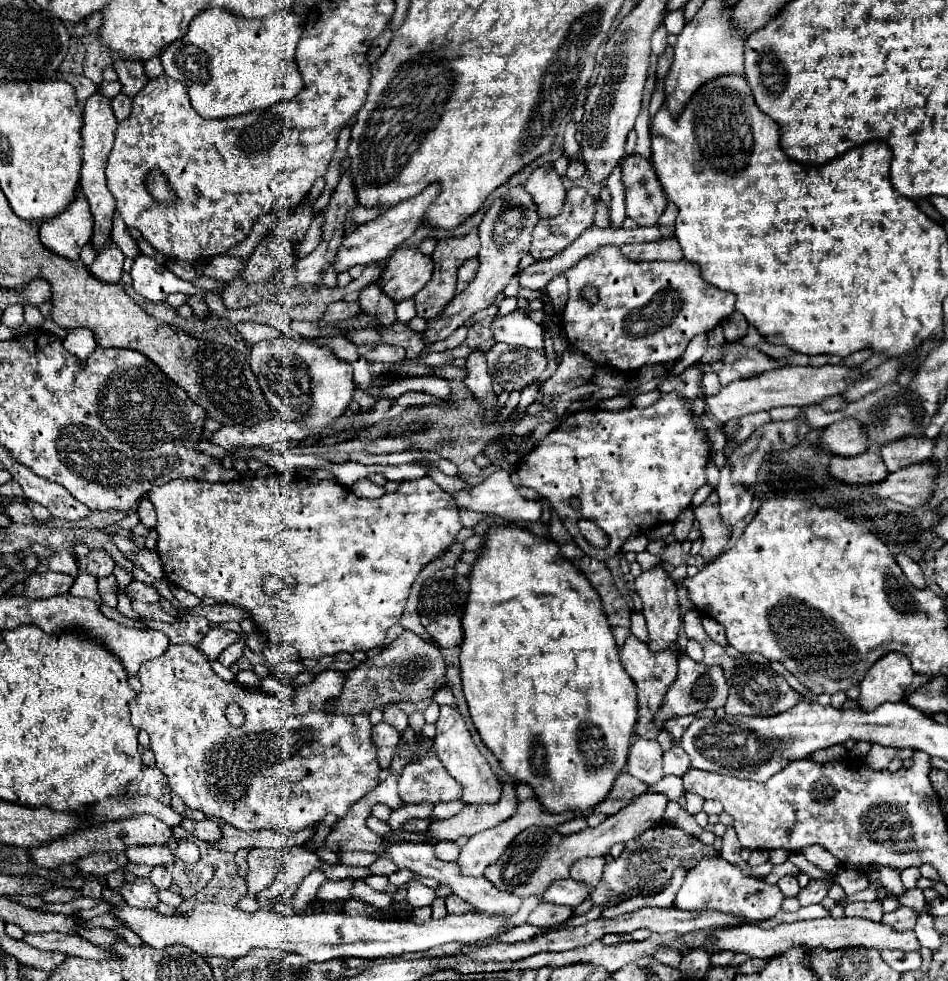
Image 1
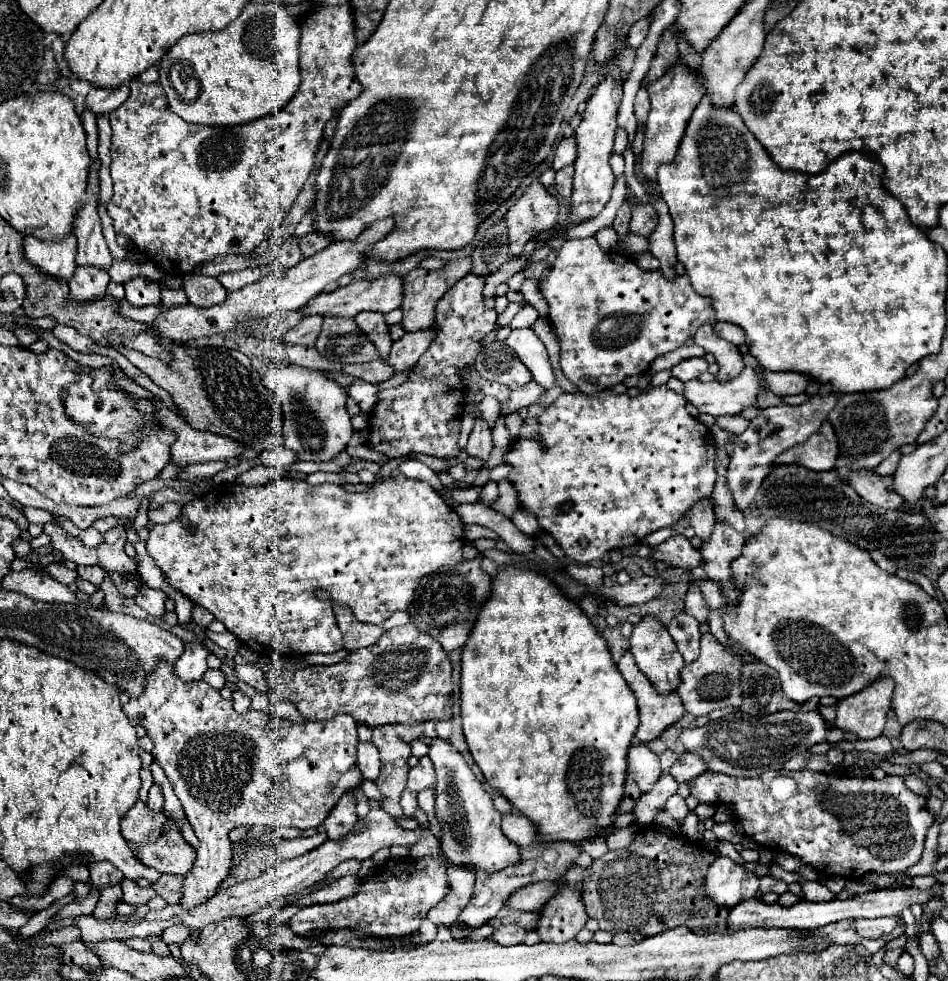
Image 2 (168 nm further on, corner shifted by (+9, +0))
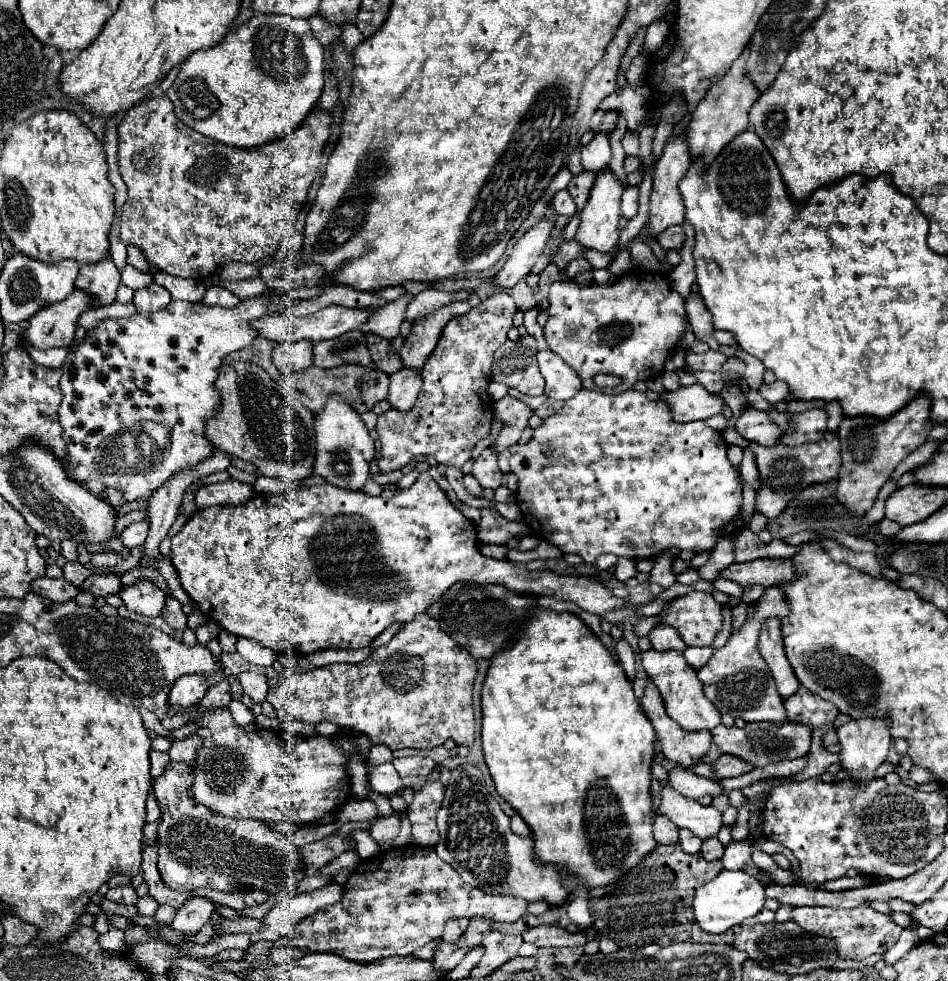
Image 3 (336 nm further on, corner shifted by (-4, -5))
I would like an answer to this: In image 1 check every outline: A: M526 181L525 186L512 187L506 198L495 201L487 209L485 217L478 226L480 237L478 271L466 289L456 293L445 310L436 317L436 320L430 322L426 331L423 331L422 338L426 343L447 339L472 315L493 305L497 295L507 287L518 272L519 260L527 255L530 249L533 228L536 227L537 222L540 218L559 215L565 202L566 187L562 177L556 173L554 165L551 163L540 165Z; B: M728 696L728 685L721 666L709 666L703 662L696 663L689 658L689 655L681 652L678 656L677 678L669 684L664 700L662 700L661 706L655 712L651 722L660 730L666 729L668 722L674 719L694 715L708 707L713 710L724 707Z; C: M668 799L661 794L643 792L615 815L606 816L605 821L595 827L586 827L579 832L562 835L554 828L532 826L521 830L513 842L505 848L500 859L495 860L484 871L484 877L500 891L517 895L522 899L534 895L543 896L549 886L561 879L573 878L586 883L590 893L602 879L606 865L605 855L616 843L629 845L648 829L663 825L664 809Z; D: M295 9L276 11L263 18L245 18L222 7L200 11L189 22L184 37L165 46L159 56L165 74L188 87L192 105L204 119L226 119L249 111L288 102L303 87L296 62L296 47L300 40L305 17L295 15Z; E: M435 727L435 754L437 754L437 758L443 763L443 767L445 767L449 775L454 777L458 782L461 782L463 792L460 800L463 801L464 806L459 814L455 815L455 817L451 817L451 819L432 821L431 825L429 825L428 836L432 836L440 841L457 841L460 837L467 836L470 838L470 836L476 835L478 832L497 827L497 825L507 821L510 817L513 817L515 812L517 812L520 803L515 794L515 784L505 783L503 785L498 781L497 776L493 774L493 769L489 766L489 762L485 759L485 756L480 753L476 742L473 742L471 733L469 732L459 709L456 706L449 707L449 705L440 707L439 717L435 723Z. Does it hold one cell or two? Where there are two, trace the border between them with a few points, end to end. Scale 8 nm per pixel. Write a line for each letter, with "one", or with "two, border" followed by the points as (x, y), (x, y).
A: two, border (524, 186), (532, 196), (537, 214), (540, 217)
B: one
C: two, border (601, 856), (593, 855), (577, 858), (569, 867), (570, 877)
D: one
E: two, border (502, 784), (499, 797), (495, 802), (464, 804)

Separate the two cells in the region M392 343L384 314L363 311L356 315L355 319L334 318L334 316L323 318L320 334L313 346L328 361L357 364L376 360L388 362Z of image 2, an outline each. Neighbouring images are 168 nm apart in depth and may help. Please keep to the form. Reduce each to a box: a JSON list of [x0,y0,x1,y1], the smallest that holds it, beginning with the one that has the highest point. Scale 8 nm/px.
[[353,311,393,362],[313,318,381,364]]

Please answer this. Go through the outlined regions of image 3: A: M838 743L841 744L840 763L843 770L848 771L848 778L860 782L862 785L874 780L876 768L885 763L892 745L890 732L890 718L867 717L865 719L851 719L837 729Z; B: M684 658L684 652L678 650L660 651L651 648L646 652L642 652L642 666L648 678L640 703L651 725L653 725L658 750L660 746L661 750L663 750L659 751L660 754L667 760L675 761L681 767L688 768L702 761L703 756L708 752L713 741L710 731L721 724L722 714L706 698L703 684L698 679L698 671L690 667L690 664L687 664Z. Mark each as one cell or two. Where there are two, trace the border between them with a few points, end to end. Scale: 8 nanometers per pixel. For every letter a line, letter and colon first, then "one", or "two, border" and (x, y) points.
A: one
B: two, border (648, 676), (661, 696), (665, 711), (682, 728), (686, 730), (707, 729), (709, 731)

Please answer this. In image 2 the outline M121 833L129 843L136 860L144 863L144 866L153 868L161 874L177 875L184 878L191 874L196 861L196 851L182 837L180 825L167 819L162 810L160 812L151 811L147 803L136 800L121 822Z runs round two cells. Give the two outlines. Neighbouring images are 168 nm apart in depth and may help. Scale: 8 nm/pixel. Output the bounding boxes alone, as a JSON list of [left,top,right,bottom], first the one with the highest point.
[[121,800,167,862],[139,820,196,877]]

